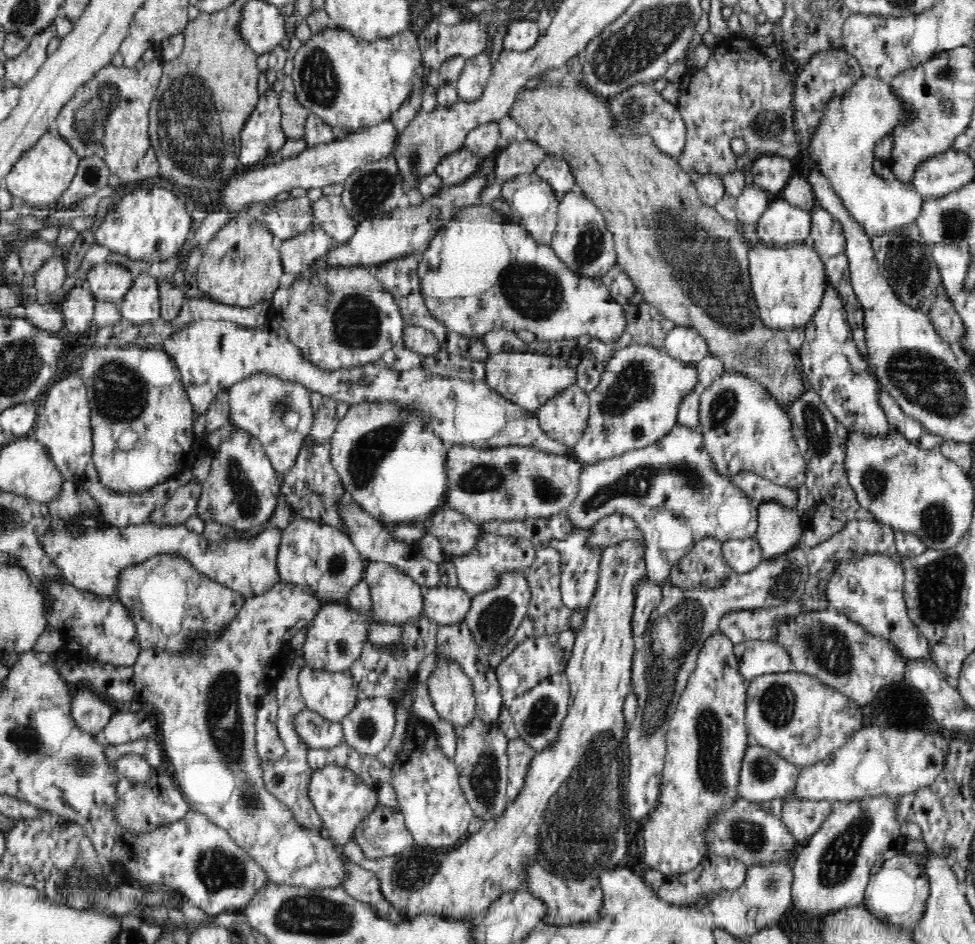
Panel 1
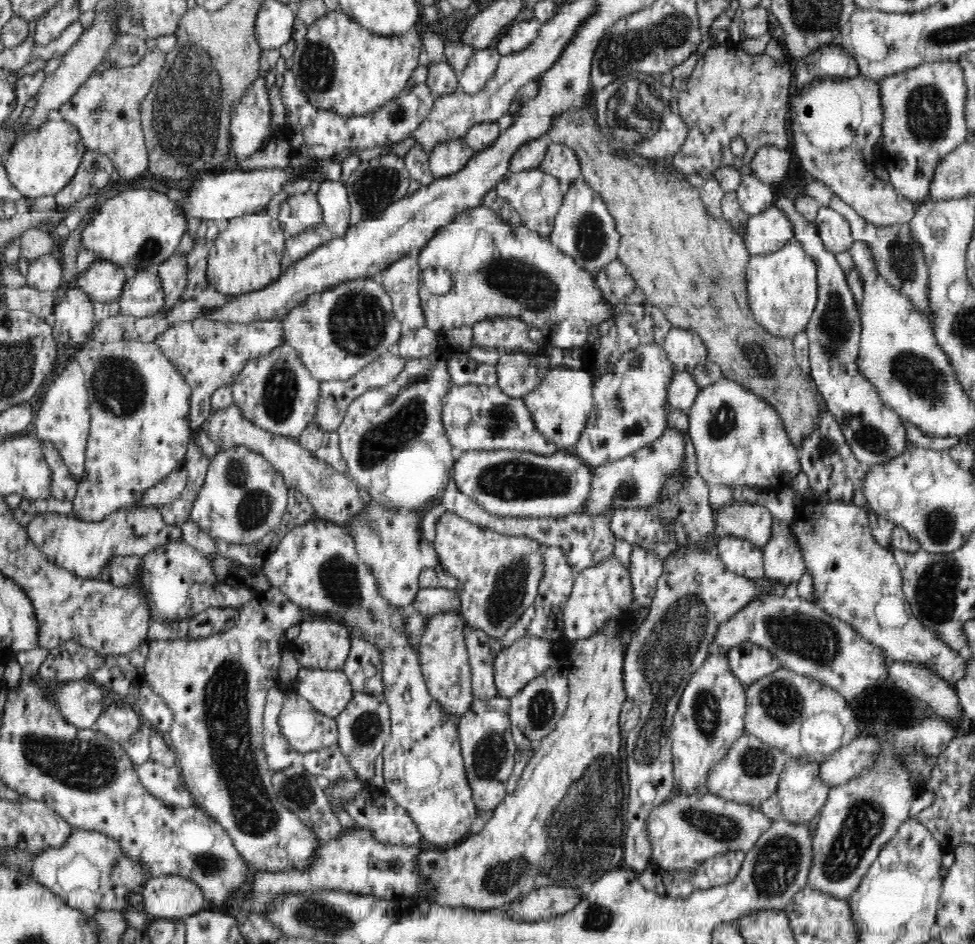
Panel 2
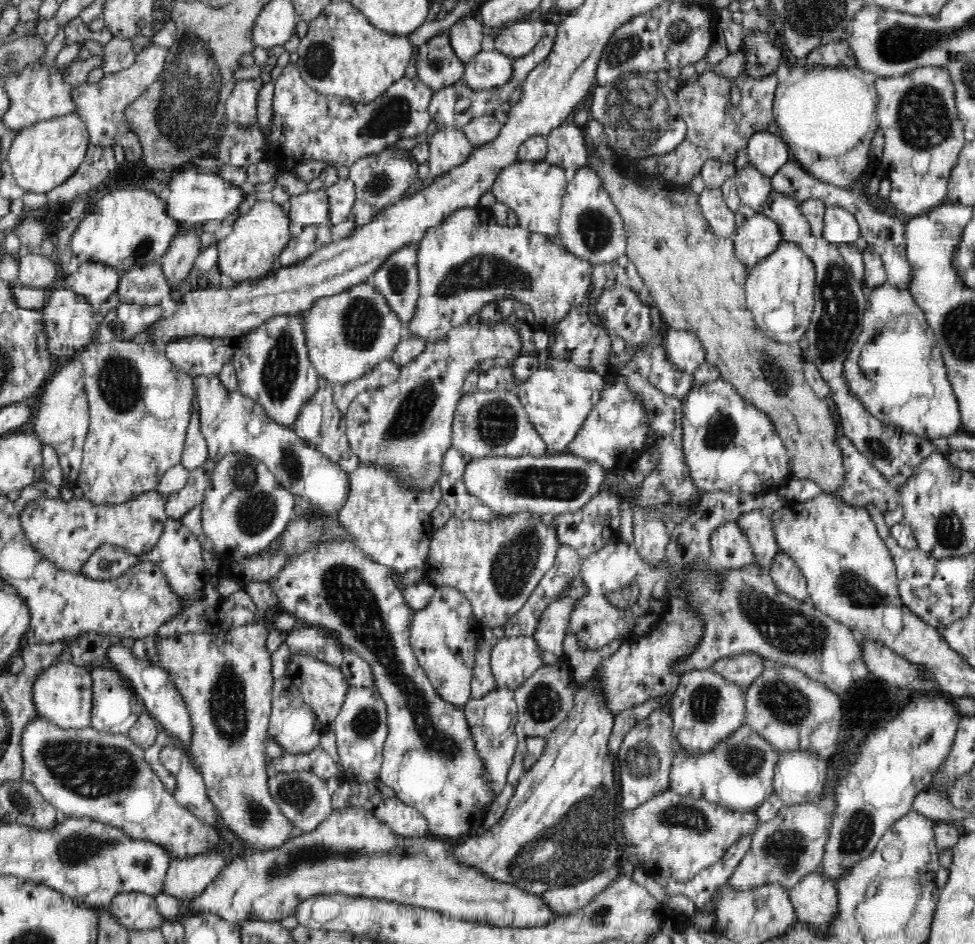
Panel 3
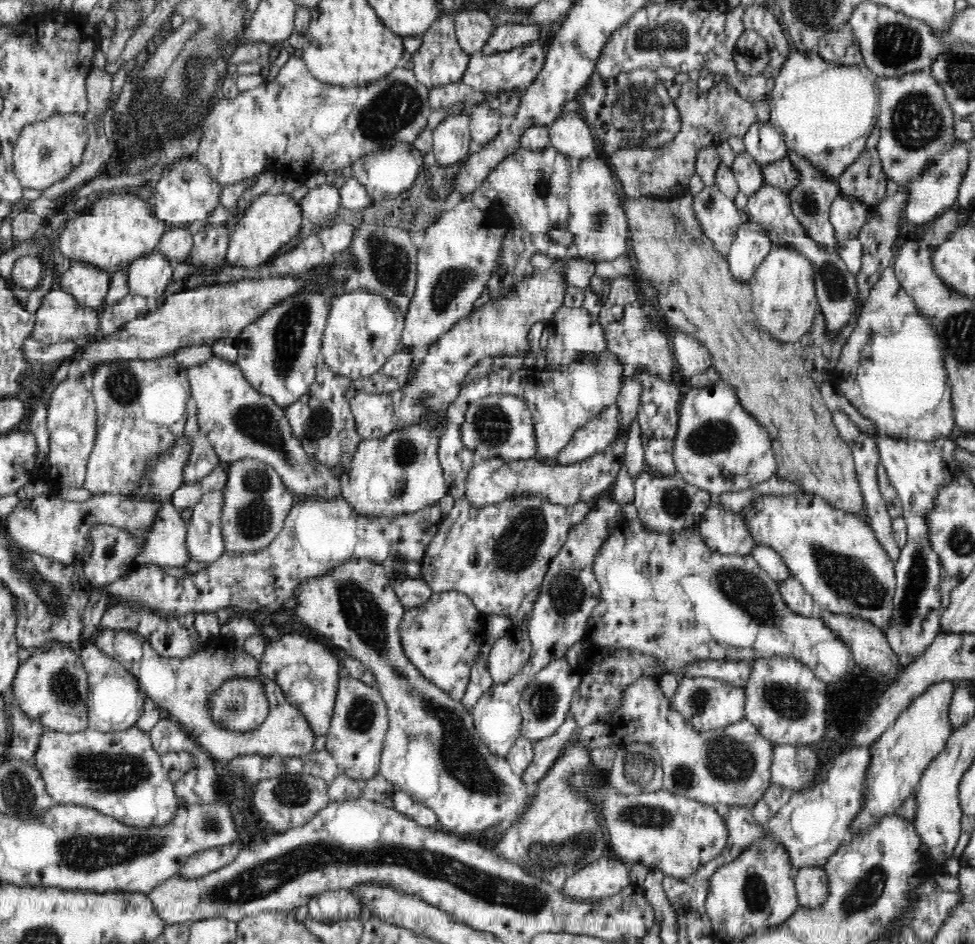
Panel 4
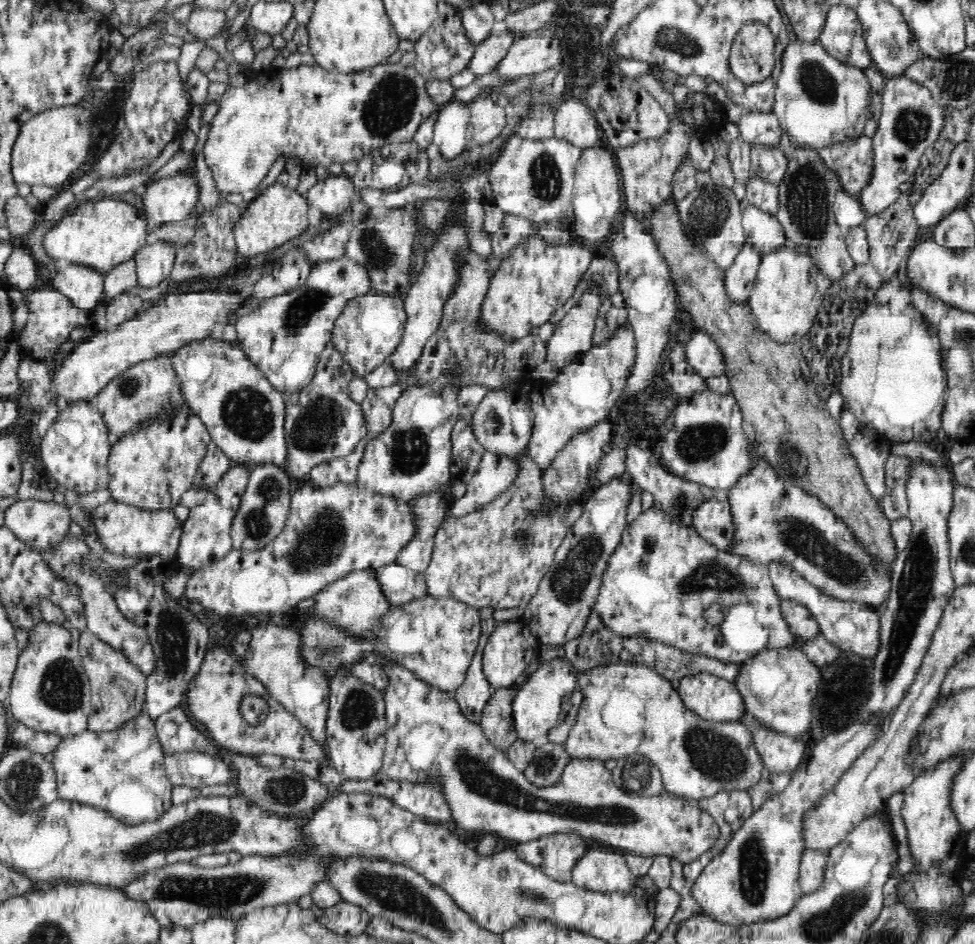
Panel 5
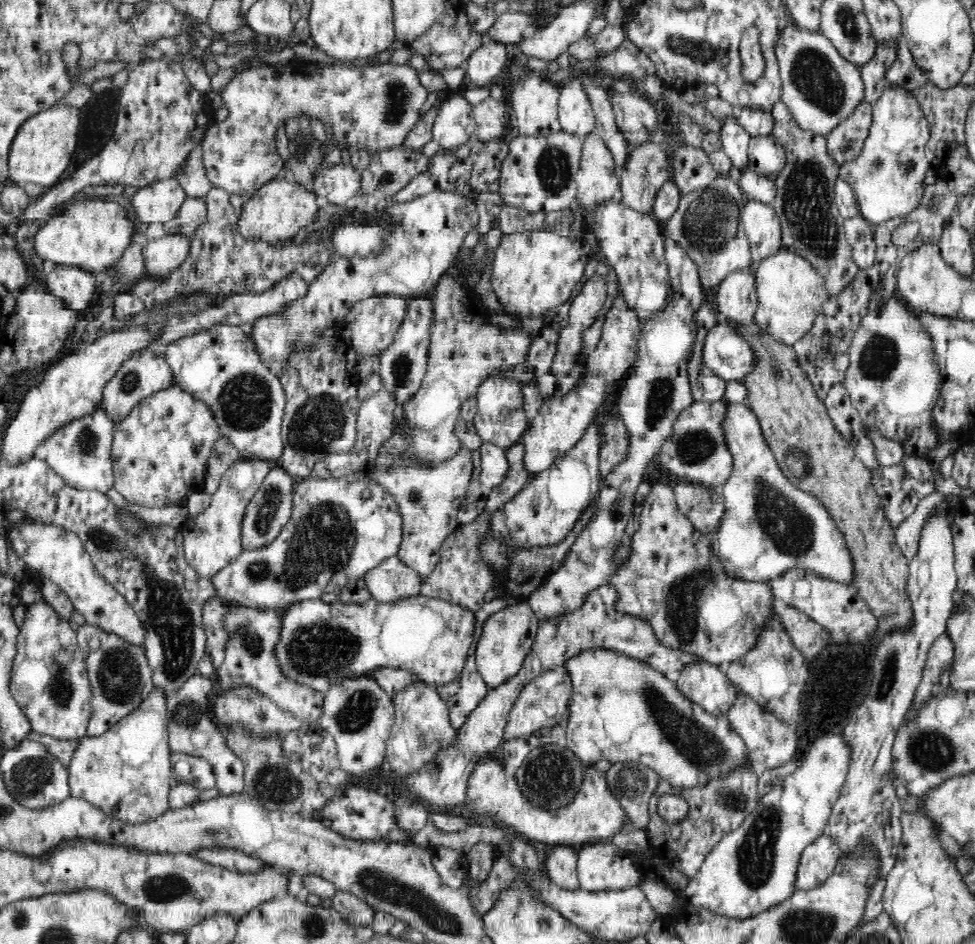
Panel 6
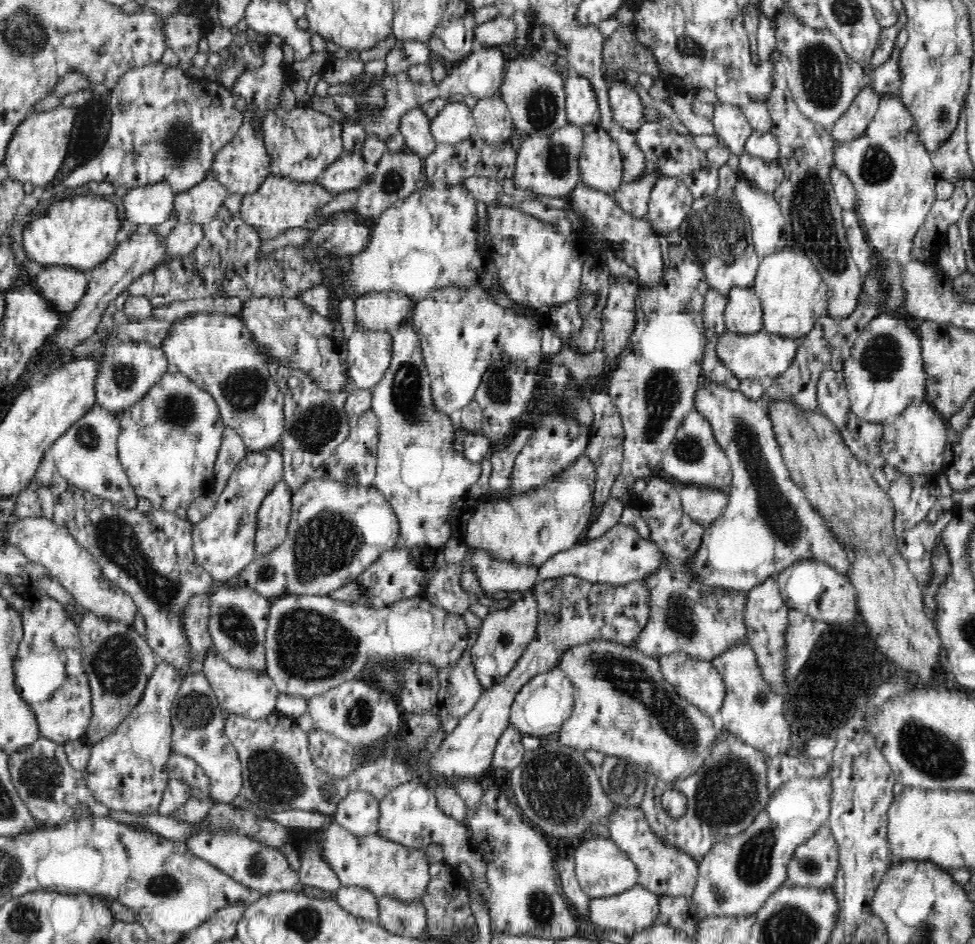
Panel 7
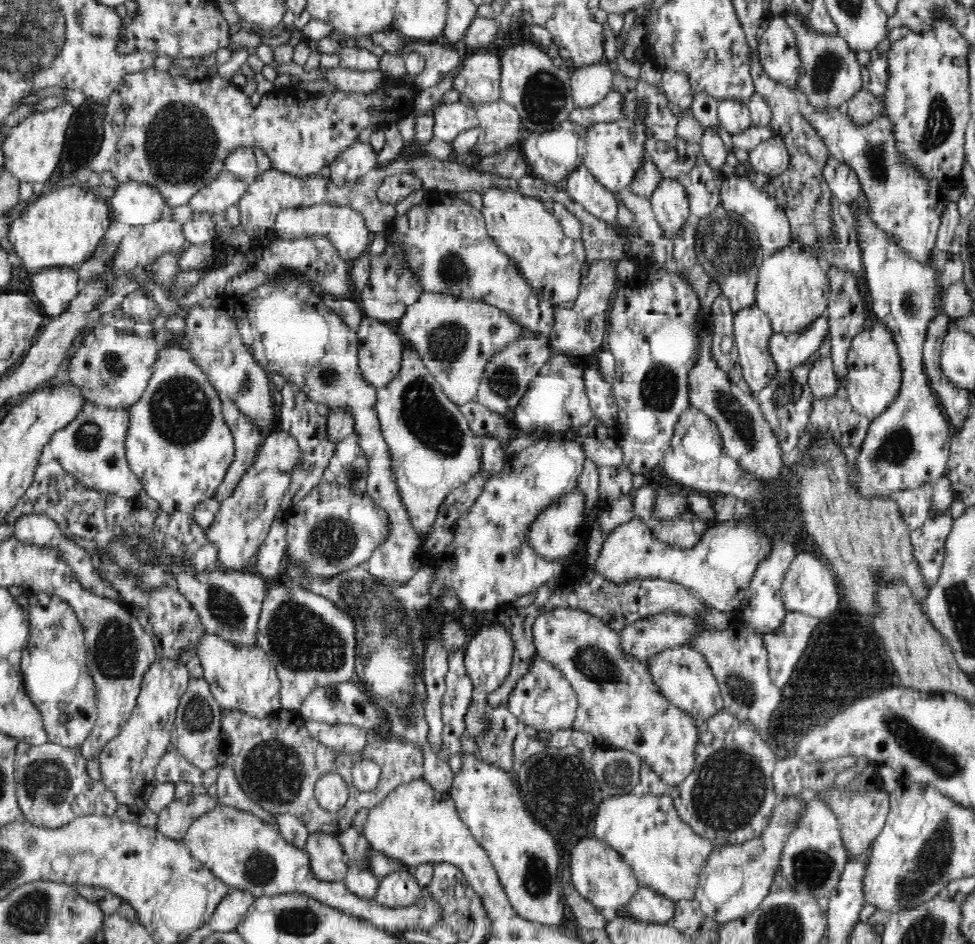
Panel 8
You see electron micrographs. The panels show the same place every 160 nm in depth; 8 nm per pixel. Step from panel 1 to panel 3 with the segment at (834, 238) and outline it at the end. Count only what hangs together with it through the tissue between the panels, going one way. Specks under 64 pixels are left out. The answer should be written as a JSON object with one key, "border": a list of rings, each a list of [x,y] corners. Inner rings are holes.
{"border":[[[838,206],[826,208],[823,236],[837,245],[857,243],[862,238],[860,225],[854,214]]]}

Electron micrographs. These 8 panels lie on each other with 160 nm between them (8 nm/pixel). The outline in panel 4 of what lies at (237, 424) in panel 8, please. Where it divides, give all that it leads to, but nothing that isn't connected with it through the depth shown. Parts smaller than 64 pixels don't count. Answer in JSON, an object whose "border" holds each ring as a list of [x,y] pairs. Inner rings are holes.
{"border":[[[190,398],[187,406],[188,415],[186,421],[186,428],[190,431],[190,438],[194,443],[194,452],[192,452],[192,458],[184,470],[184,478],[188,481],[200,480],[204,476],[208,476],[214,470],[220,466],[220,457],[214,450],[214,447],[208,442],[199,429],[197,428],[197,413],[195,403]]]}

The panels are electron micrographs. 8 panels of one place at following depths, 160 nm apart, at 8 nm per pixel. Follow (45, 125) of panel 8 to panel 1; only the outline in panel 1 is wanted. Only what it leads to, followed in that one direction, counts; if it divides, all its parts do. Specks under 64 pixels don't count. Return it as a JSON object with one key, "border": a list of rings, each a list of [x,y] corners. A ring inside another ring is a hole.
{"border":[[[53,127],[20,156],[12,170],[5,176],[4,184],[18,203],[26,200],[38,206],[52,204],[70,187],[74,175],[77,174],[80,160],[71,144]]]}

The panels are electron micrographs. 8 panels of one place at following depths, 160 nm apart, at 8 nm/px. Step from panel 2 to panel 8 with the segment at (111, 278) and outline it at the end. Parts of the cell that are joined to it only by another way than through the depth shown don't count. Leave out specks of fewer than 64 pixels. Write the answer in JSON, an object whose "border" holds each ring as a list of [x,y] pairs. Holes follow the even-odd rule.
{"border":[[[73,267],[50,268],[31,276],[33,300],[47,318],[62,314],[78,291],[78,272]]]}

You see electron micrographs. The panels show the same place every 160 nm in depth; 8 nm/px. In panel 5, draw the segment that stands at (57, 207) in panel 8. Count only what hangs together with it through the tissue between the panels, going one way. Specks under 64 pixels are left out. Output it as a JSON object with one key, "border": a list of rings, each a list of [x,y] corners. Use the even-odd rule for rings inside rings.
{"border":[[[108,199],[80,204],[70,215],[64,214],[61,220],[53,223],[53,228],[44,234],[44,250],[54,260],[68,260],[102,274],[108,273],[118,264],[135,259],[138,249],[148,242],[147,222],[138,211],[132,204]]]}

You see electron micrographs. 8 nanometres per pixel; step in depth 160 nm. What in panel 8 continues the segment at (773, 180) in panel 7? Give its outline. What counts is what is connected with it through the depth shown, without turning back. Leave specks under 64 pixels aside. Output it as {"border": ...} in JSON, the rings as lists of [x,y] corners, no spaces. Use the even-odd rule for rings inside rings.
{"border":[[[775,134],[750,151],[748,161],[749,168],[770,176],[778,176],[788,169],[790,154],[786,142],[780,134]]]}

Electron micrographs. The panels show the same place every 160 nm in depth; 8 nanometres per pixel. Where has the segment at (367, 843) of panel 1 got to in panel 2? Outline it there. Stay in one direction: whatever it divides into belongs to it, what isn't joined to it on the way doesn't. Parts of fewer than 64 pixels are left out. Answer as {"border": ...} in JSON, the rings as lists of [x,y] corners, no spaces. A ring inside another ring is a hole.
{"border":[[[369,783],[363,784],[362,788],[350,799],[343,800],[342,808],[357,816],[357,824],[360,827],[368,827],[374,831],[374,835],[382,843],[416,845],[420,844],[421,834],[414,819],[405,808],[393,801],[390,793],[386,790],[376,789]]]}

